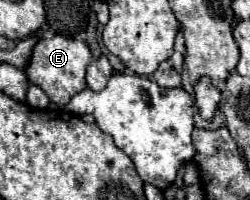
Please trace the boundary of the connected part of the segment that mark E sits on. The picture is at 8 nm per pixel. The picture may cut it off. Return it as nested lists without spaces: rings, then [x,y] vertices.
[[[55,34],[53,38],[43,38],[37,42],[33,48],[33,60],[25,72],[29,76],[29,82],[39,86],[51,98],[51,102],[57,104],[57,108],[65,108],[65,104],[69,104],[75,94],[85,90],[85,70],[91,60],[93,56],[85,42]]]

